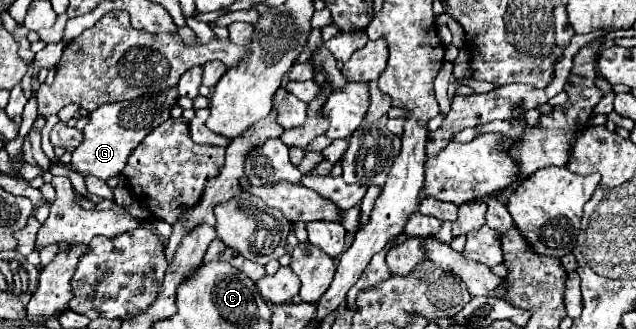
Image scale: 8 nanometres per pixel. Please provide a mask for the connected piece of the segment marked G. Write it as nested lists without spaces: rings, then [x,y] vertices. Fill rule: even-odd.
[[[164,89],[164,93],[142,95],[130,101],[106,103],[90,113],[90,121],[84,127],[84,139],[72,153],[72,167],[80,175],[94,175],[98,179],[110,179],[118,175],[130,157],[130,153],[140,145],[140,141],[164,121],[170,119],[170,109],[176,105],[176,89]]]

